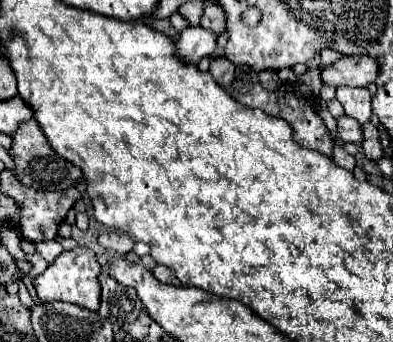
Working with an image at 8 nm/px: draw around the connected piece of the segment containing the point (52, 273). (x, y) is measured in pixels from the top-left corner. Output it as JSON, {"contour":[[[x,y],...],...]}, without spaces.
{"contour":[[[76,247],[72,251],[64,251],[42,275],[34,279],[36,293],[42,301],[68,301],[88,311],[98,311],[100,307],[100,265],[94,253],[86,247]]]}

